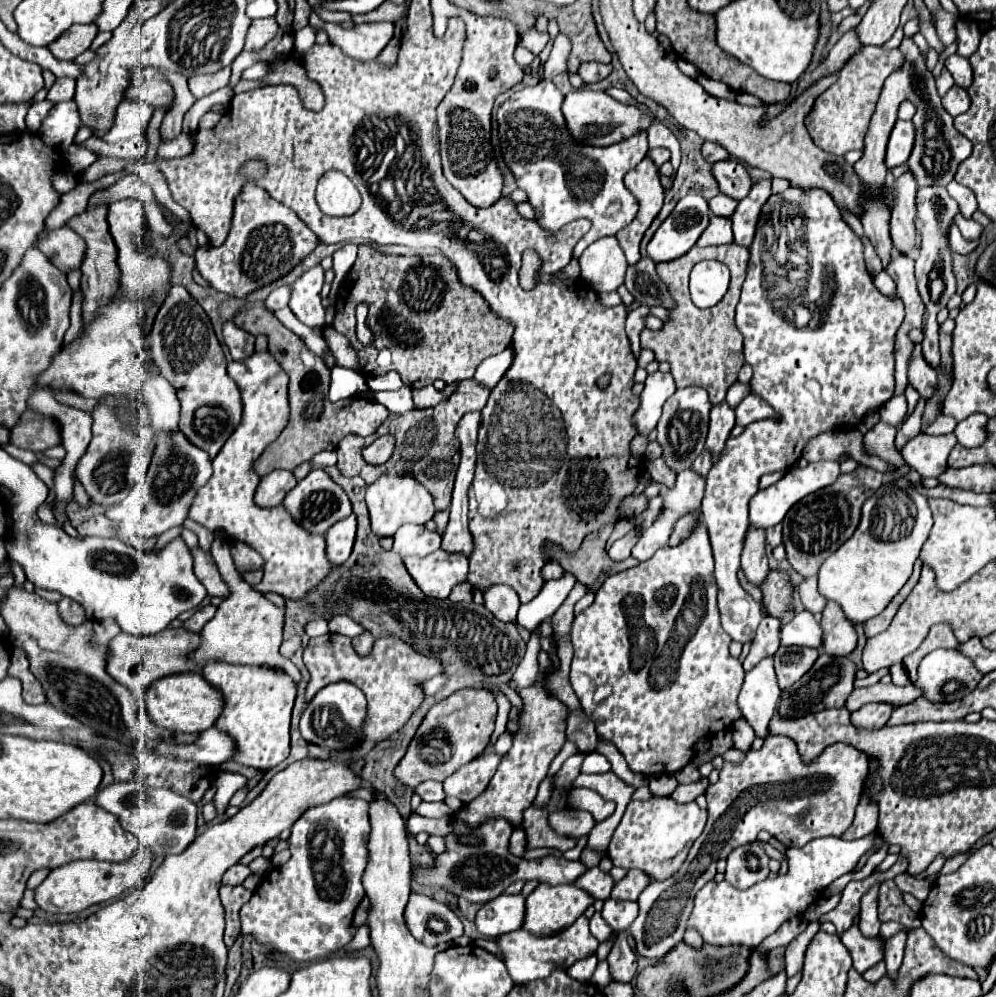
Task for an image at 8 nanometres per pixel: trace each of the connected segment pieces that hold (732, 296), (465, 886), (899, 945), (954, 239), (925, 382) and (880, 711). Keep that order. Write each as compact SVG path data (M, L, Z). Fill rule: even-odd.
M730 243L726 247L692 247L682 259L674 259L670 263L658 263L656 271L658 277L670 287L670 293L678 301L678 309L670 311L670 321L664 325L662 331L648 331L644 329L640 339L644 349L652 349L656 353L656 361L668 361L672 367L672 375L678 387L702 387L710 395L710 403L716 405L726 397L728 387L738 379L738 371L744 365L744 353L742 353L742 333L734 325L734 309L740 299L742 283L746 277L746 265L748 265L748 249L738 247L736 243ZM704 259L716 259L728 265L732 273L730 289L726 297L712 309L698 309L692 305L690 293L688 293L688 275L692 267L698 261Z
M504 819L488 821L474 831L468 829L464 823L456 821L456 829L464 835L482 837L484 843L476 845L476 847L468 847L468 845L456 843L454 835L446 837L446 853L436 855L432 869L418 869L416 871L418 883L430 885L430 887L442 887L442 889L446 889L458 897L466 897L472 903L488 903L494 897L502 895L502 891L518 879L524 879L524 881L540 879L540 883L560 885L560 883L574 883L580 875L584 875L584 871L588 871L588 867L580 859L568 861L564 857L544 857L544 859L536 859L536 861L526 861L526 859L514 857L508 851L510 825L504 823Z
M896 933L894 937L886 939L886 969L888 969L888 977L892 981L898 979L898 969L902 965L902 957L904 957L904 947L906 947L906 933Z
M954 225L954 227L952 227L952 231L950 231L950 245L954 247L954 253L970 255L970 253L978 247L978 239L974 239L974 241L966 241L966 239L960 235L958 227Z
M916 345L912 361L908 365L908 377L910 377L910 385L920 393L920 397L924 401L930 401L936 395L938 389L938 375L932 367L928 367L928 363L922 359L920 353L920 345Z
M870 703L852 713L852 723L858 727L864 727L864 729L880 729L886 725L892 711L894 711L894 707L890 707L886 703L876 703L876 705Z

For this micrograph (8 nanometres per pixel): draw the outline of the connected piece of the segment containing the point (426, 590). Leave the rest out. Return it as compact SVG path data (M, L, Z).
M434 551L426 557L406 557L406 571L428 599L444 601L450 591L466 581L468 561L462 555L450 555L446 551Z

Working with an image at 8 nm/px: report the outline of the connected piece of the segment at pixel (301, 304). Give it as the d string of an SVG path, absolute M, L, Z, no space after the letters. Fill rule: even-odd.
M316 265L290 285L290 305L288 307L308 327L326 325L324 307L320 303L322 283L324 283L324 269Z

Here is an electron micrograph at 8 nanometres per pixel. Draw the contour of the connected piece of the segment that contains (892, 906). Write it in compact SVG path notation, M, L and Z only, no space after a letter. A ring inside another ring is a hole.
M884 881L880 885L877 910L881 922L898 921L906 927L920 927L920 917L904 903L902 891L894 881Z

